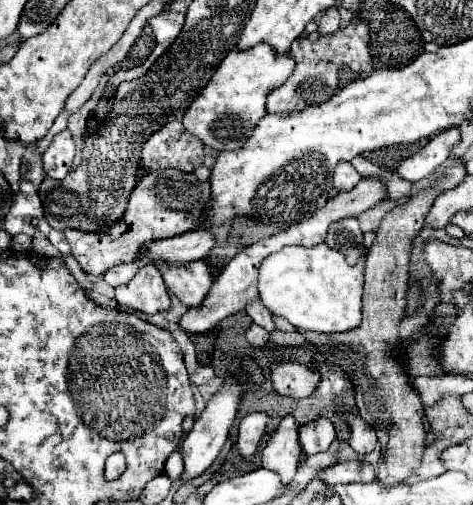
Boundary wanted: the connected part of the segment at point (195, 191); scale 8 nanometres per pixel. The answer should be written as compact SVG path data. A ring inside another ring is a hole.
M179 169L149 171L135 185L127 201L127 211L115 225L111 225L111 229L103 229L103 233L79 233L77 229L65 229L65 237L83 271L101 275L117 263L131 261L137 249L151 239L167 239L195 229L209 193L209 183L197 181L191 173L183 173Z

